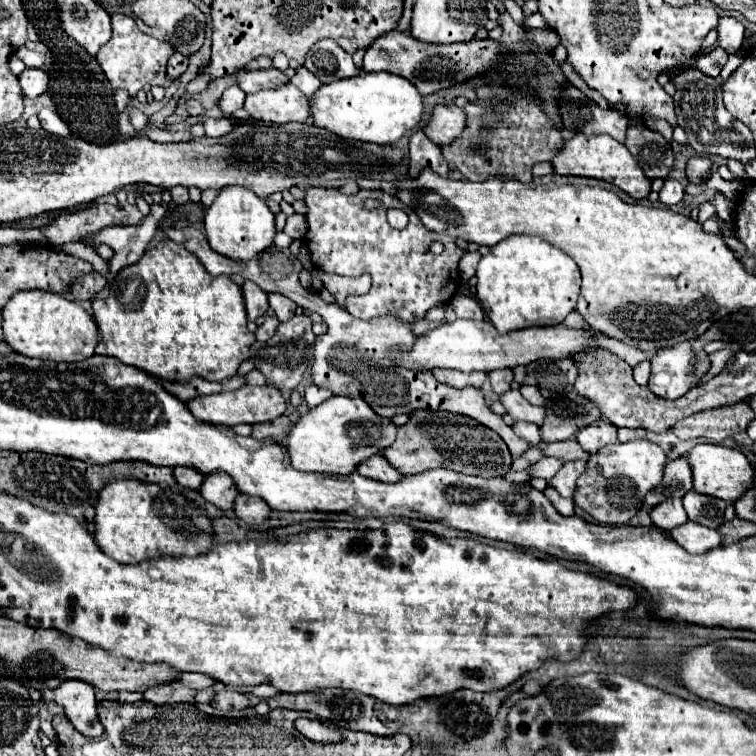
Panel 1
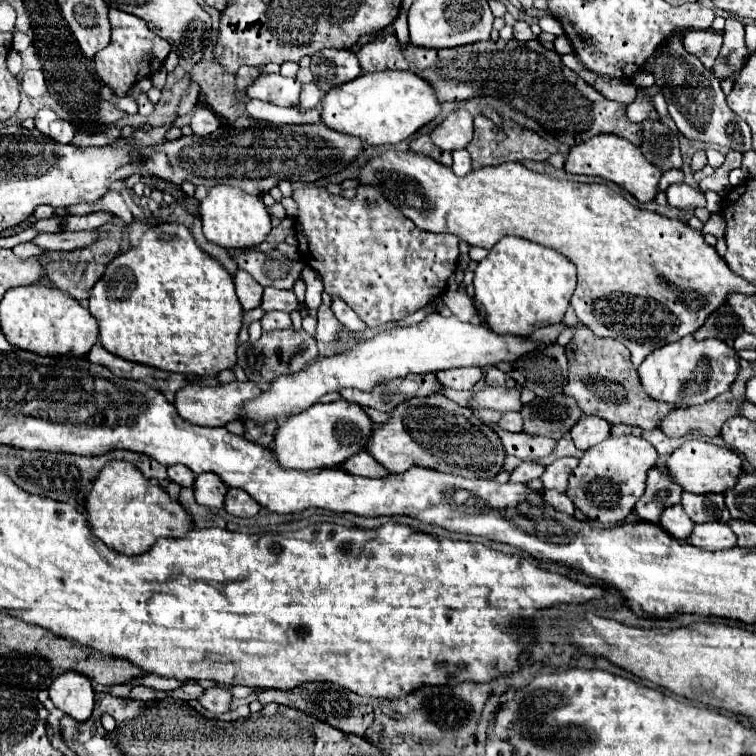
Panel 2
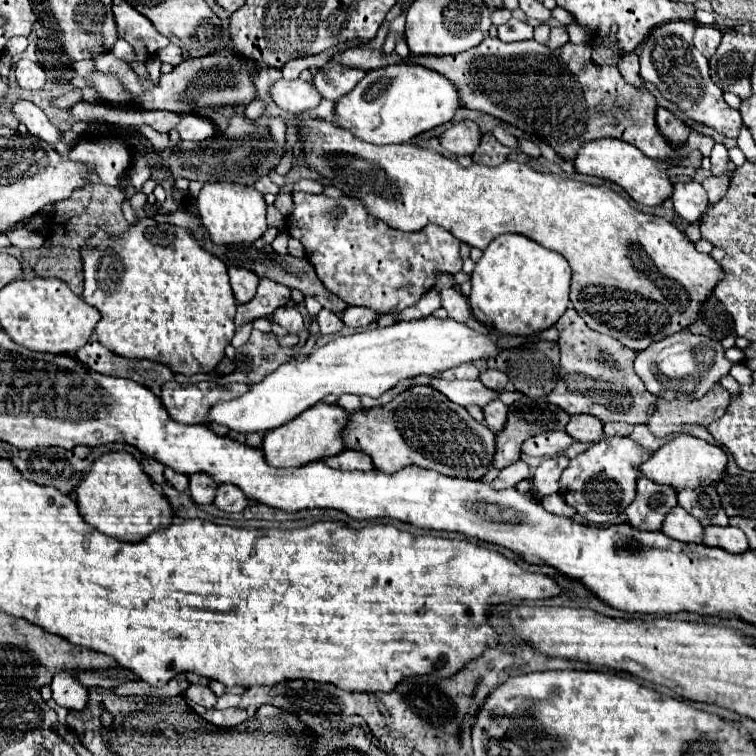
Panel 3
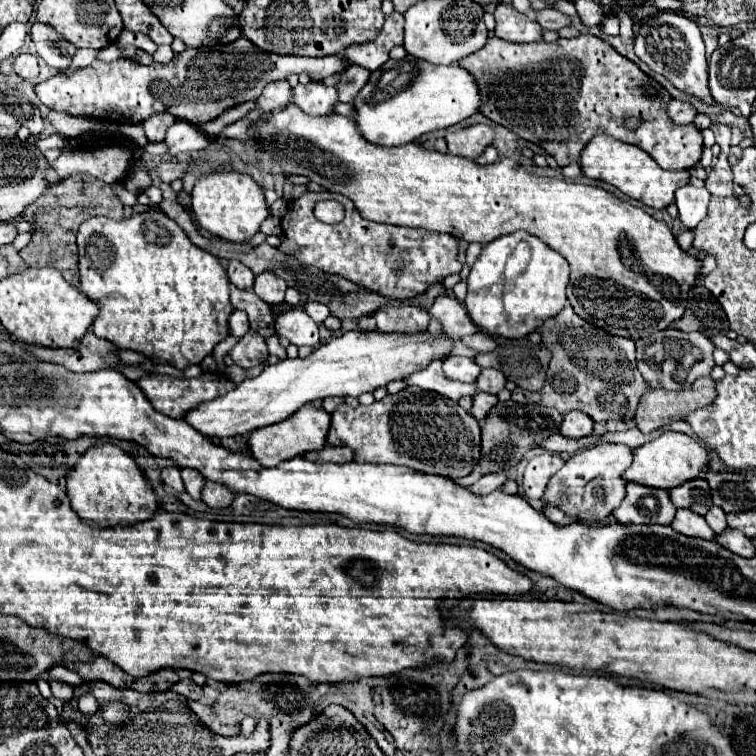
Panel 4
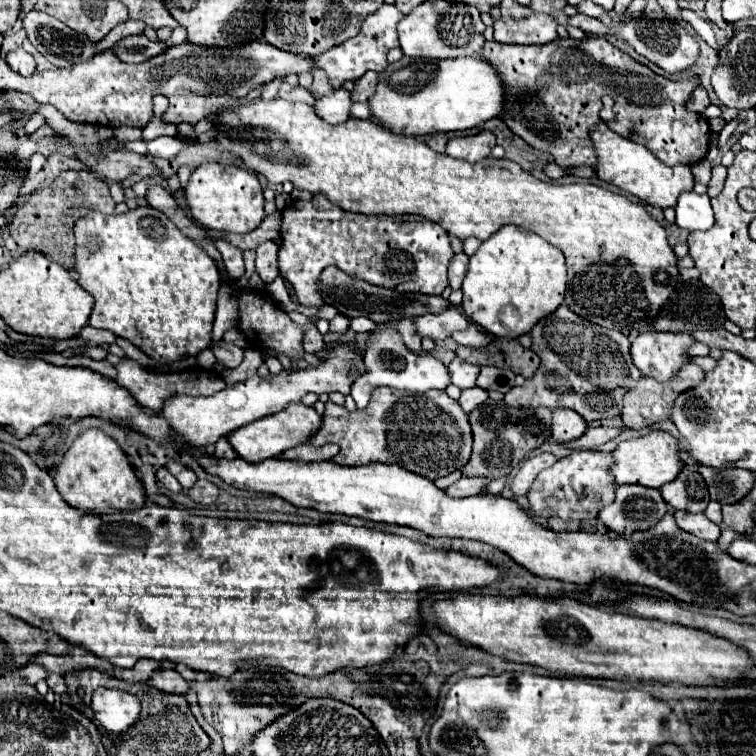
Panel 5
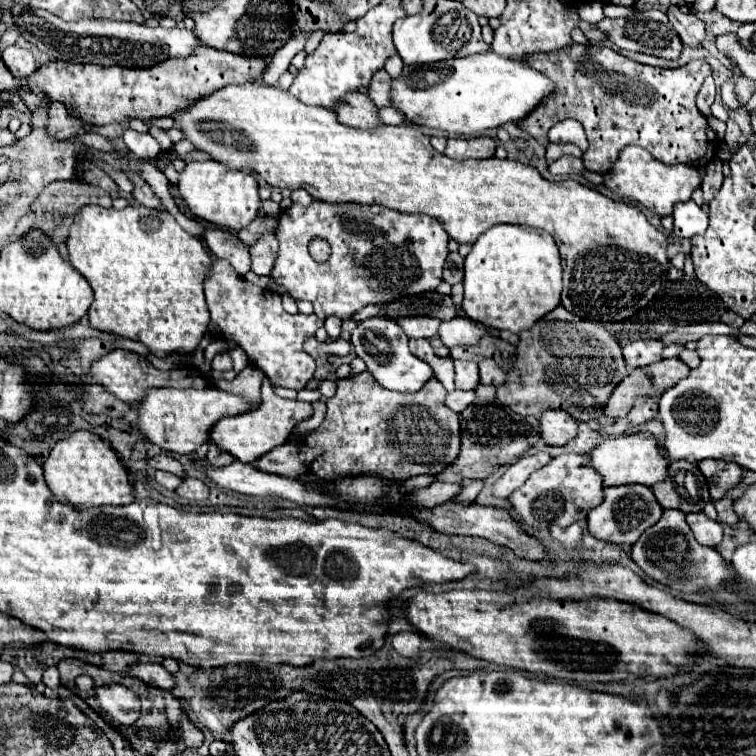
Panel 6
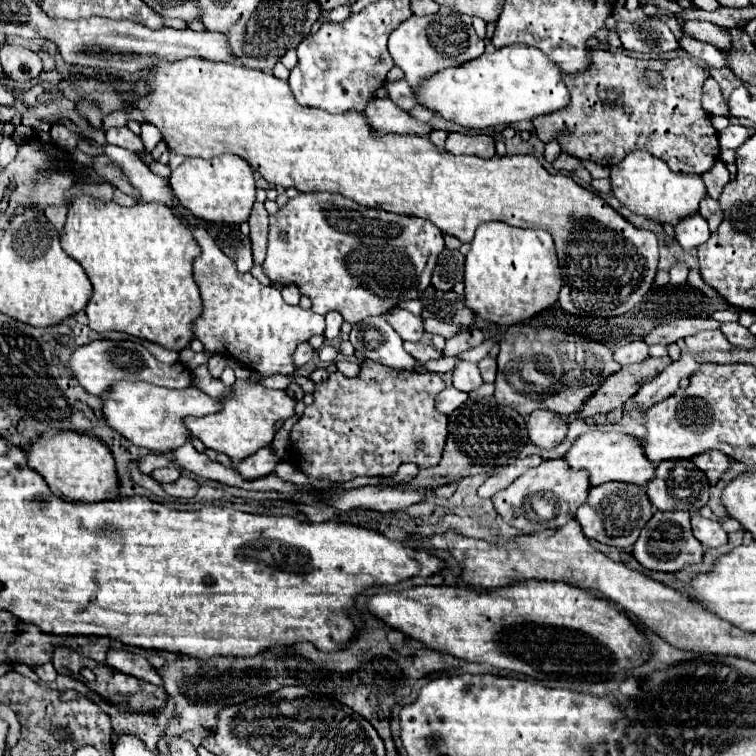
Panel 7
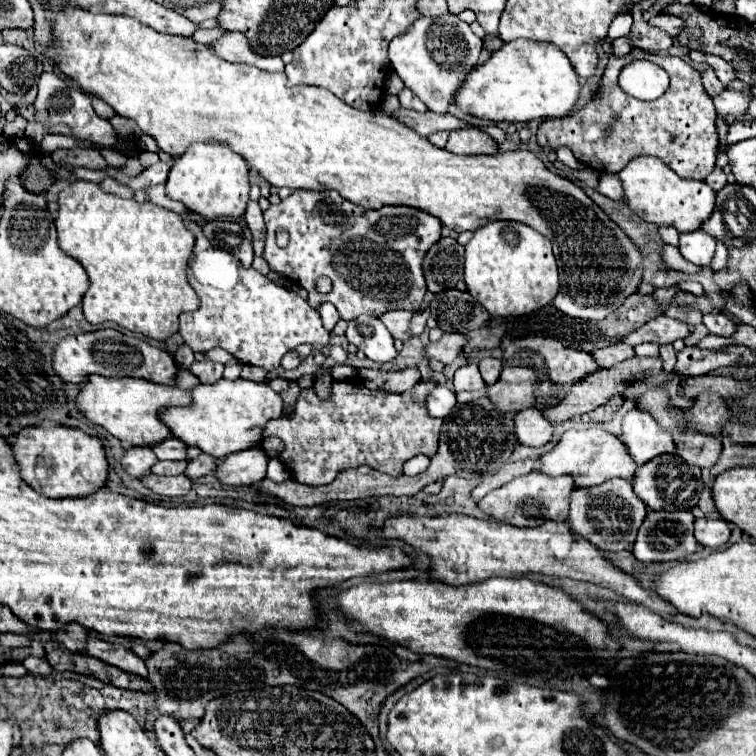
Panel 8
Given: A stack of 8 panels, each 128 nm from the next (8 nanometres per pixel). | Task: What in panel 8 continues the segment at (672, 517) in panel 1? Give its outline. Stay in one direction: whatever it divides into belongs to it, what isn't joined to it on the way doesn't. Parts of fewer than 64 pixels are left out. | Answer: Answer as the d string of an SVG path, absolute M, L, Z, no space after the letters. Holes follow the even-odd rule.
M698 518L694 522L694 536L702 546L708 548L722 548L730 538L730 528L724 520L710 520L710 518Z

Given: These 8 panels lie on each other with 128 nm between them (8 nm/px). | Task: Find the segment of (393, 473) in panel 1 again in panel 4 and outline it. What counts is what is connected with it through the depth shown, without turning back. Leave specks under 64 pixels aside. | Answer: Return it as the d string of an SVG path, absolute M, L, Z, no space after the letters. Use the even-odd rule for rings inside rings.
M326 446L318 452L308 452L304 454L306 460L310 462L338 462L338 464L346 464L354 460L354 452L350 448L344 446Z

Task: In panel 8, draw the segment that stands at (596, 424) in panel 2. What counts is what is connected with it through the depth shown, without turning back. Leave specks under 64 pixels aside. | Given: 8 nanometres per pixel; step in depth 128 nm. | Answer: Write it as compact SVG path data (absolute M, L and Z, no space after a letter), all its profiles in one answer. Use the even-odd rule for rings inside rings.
M526 408L524 412L518 412L514 416L516 436L520 444L524 446L544 446L552 440L552 424L544 418L544 414L538 408Z

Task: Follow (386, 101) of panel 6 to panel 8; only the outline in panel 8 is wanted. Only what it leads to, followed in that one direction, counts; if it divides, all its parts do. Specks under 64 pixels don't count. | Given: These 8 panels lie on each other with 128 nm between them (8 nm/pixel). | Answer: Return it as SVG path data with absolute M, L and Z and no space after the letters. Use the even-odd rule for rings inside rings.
M404 88L400 94L398 94L398 100L400 100L400 106L404 108L412 108L412 110L418 110L418 112L426 112L426 104L408 88Z

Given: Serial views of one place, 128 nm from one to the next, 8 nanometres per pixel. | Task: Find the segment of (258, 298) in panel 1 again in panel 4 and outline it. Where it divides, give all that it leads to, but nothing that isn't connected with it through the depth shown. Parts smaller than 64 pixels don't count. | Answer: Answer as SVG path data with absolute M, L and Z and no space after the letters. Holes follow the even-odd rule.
M232 260L232 262L228 264L226 272L228 272L230 282L232 282L236 288L240 288L240 290L250 290L250 288L252 288L252 284L254 284L254 274L252 274L250 268L246 268L242 262Z

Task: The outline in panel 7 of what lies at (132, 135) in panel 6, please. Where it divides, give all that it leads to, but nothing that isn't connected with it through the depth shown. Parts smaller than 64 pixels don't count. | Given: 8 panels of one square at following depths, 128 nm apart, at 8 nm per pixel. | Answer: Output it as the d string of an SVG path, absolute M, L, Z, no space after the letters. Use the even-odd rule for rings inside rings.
M126 126L124 128L106 128L106 140L108 140L108 144L116 144L120 148L128 148L130 152L136 152L136 154L146 152L142 138L138 134L134 134Z

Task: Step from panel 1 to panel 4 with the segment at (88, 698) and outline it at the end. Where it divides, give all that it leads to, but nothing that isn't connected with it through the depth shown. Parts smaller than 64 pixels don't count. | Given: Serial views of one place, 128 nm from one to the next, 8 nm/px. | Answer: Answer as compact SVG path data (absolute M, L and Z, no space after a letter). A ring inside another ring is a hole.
M50 682L50 688L52 688L54 698L58 698L58 700L62 700L62 702L72 700L72 696L74 696L74 688L72 688L70 684L62 684L62 682Z

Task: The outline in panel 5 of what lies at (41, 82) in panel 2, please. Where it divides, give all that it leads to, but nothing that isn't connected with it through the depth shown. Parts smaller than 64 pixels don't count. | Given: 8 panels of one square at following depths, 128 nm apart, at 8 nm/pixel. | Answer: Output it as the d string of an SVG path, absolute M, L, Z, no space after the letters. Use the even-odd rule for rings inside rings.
M24 48L12 50L12 52L8 54L6 62L8 62L8 66L12 66L12 68L14 68L18 74L22 74L22 76L30 76L30 74L36 72L36 62L34 62L32 54L28 54Z

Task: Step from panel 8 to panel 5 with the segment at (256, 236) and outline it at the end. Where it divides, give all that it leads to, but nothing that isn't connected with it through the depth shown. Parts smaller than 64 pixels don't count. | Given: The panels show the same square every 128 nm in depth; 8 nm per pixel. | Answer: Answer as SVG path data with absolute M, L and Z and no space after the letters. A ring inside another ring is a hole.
M264 242L258 246L256 272L264 284L270 284L278 276L278 246L274 242Z

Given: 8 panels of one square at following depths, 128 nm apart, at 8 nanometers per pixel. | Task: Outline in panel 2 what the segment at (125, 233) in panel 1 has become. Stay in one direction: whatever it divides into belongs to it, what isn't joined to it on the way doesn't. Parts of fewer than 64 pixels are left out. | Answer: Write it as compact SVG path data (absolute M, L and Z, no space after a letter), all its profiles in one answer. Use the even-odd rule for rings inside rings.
M80 230L80 232L58 232L58 234L40 234L32 242L44 250L76 250L92 246L98 240L98 232Z

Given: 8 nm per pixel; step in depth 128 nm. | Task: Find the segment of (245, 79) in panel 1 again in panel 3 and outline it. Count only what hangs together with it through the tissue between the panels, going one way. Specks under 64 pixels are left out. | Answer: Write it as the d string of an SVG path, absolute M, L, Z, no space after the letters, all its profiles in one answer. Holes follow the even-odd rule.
M278 80L270 86L270 98L272 102L286 110L288 114L304 112L320 104L322 96L314 88L314 84L308 84L304 80Z

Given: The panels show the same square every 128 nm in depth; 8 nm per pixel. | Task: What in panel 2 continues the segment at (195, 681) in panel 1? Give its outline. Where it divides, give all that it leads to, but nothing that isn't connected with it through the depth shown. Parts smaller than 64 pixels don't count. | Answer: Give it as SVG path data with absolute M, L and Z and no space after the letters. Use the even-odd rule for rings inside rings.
M146 674L146 680L140 678L140 680L136 680L136 682L138 682L138 684L144 684L144 686L150 686L150 688L154 688L154 690L176 690L176 688L188 684L188 682L180 682L180 680L176 680L176 678L162 678L162 676L158 676L158 674Z

